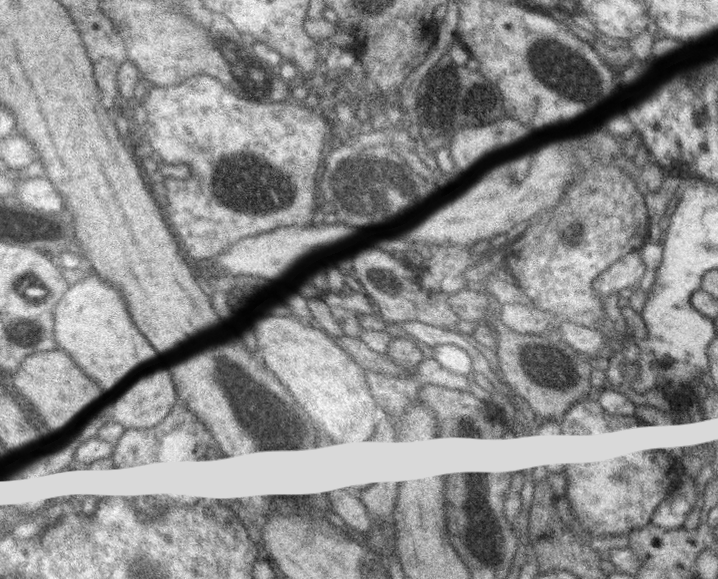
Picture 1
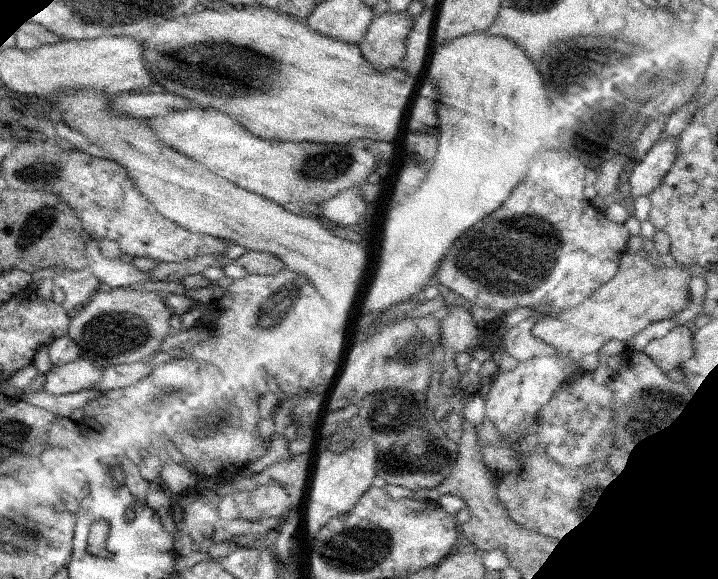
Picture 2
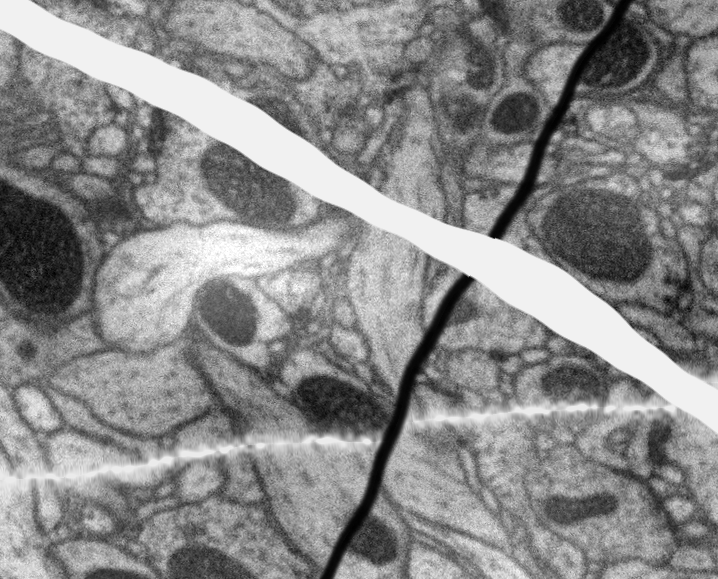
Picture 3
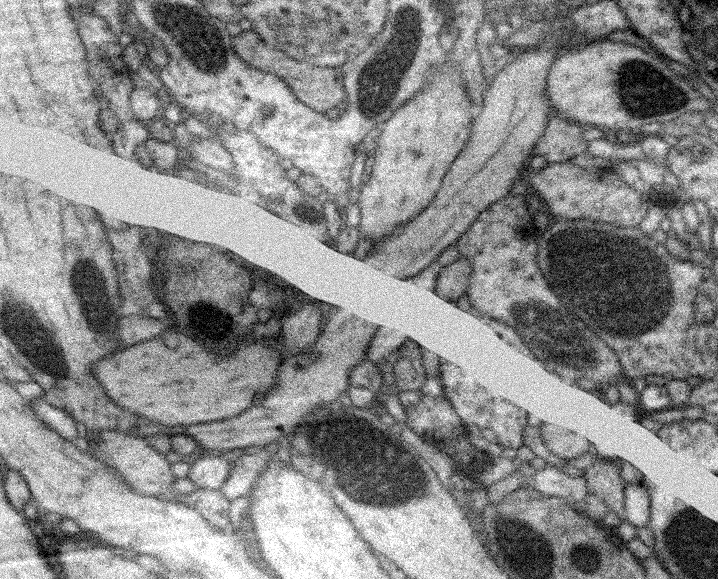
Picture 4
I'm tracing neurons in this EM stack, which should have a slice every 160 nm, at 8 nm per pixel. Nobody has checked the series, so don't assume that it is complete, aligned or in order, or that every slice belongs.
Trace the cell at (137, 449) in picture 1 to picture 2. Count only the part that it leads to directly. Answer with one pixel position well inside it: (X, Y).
(343, 15)

